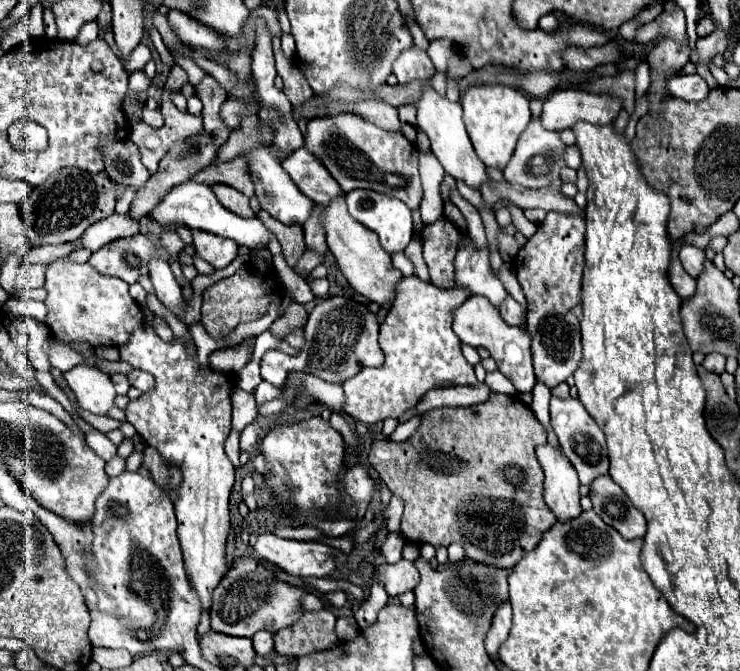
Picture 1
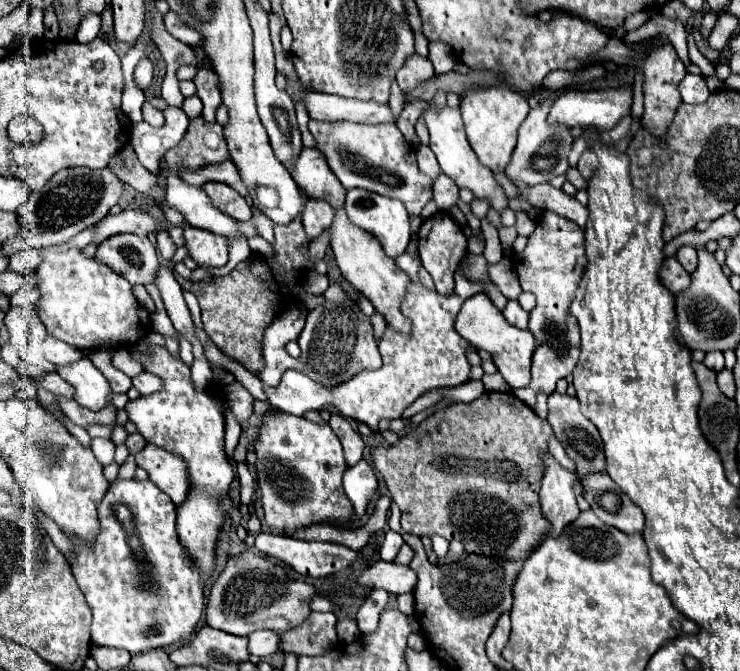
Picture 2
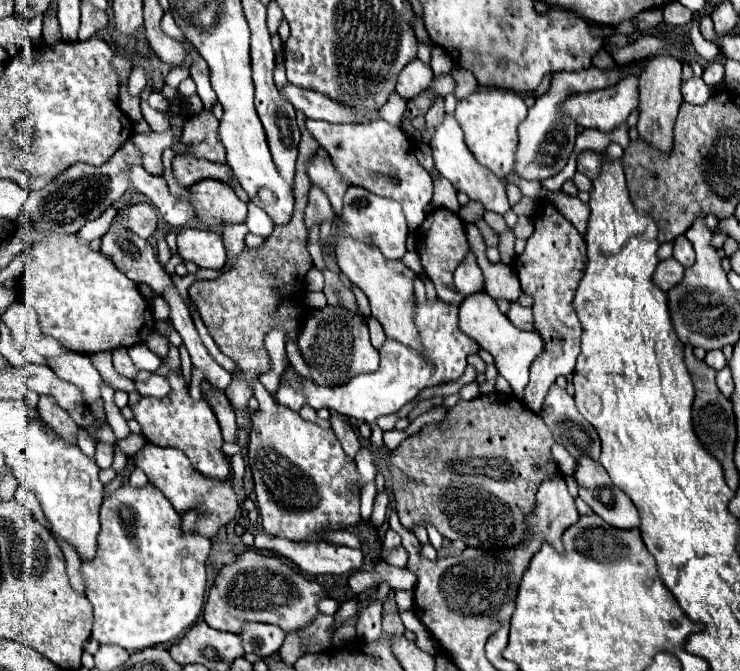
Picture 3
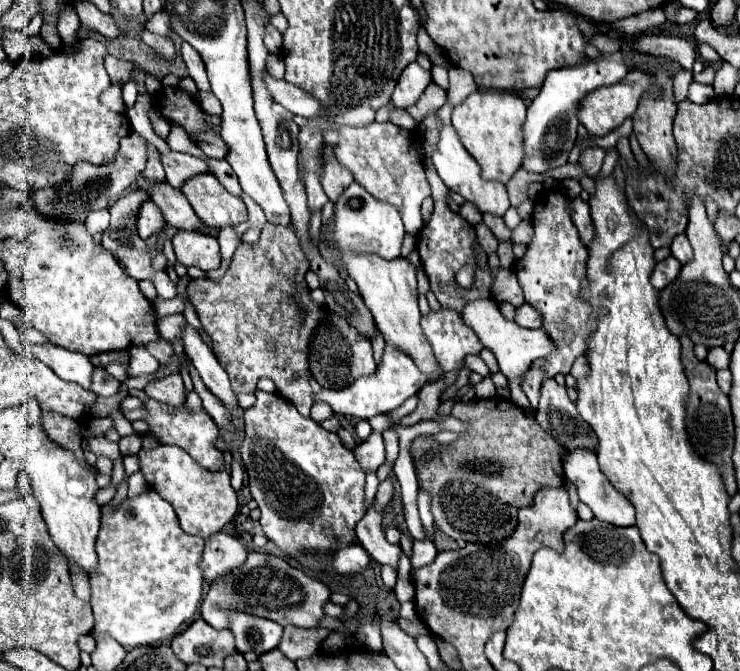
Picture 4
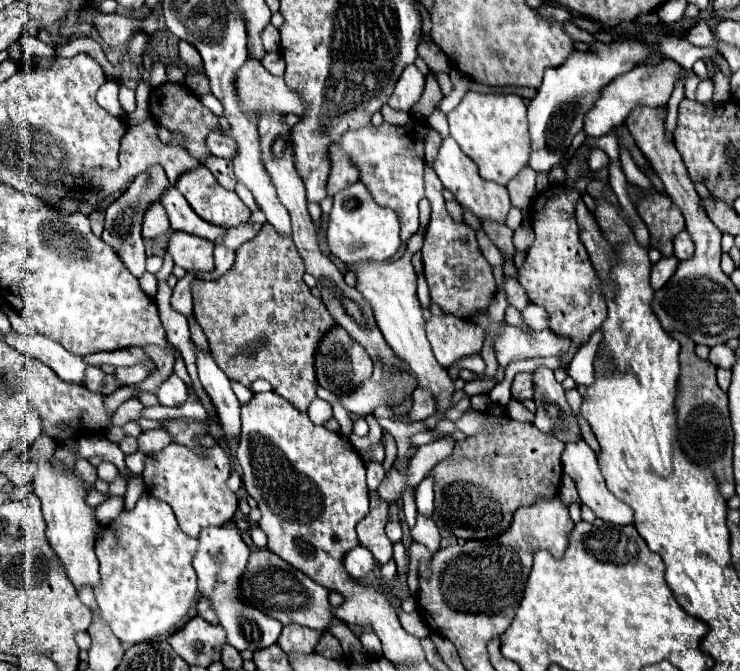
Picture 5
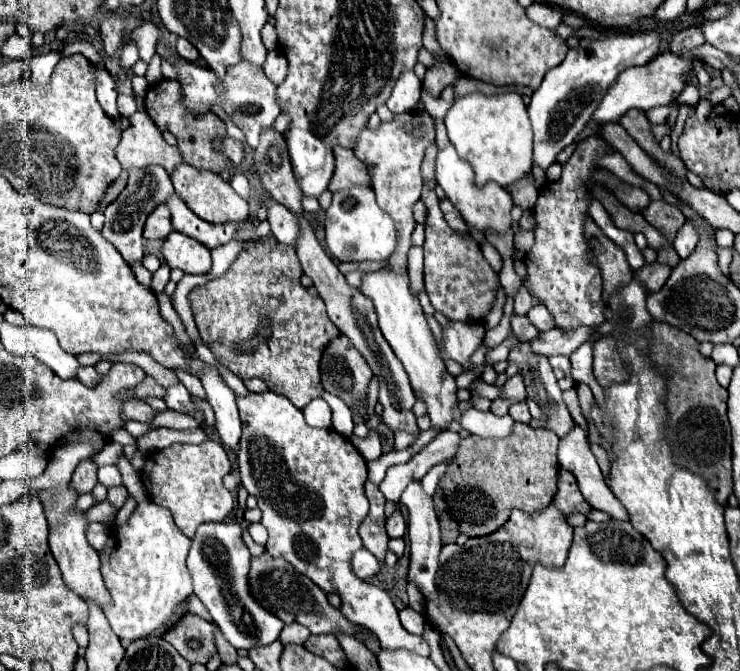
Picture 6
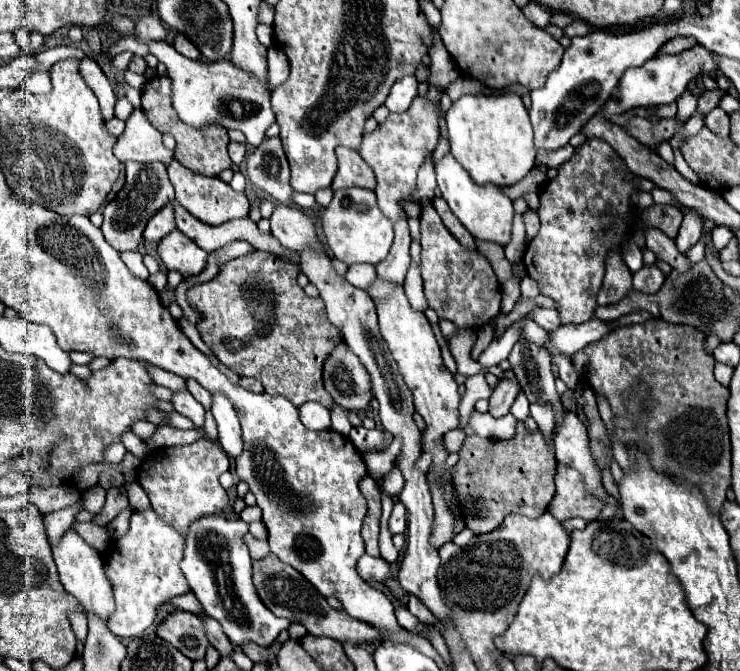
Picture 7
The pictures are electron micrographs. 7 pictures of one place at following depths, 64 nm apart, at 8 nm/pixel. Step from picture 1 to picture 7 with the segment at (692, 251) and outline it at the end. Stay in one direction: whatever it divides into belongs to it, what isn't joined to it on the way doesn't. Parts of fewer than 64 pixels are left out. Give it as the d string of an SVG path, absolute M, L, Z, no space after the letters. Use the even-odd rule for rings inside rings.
M690 212L684 216L684 222L680 226L680 232L676 236L676 246L682 254L686 254L698 240L702 238L702 220L696 212Z

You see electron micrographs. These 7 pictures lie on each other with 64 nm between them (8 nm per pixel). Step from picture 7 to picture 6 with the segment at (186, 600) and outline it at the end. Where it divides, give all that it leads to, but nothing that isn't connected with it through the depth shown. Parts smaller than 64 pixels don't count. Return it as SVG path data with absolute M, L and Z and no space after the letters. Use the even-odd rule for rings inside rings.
M192 594L190 598L188 598L188 604L186 604L186 608L192 612L192 614L196 614L196 616L200 616L200 618L204 618L204 620L208 620L208 622L214 622L212 620L212 616L210 616L210 612L206 610L206 606Z

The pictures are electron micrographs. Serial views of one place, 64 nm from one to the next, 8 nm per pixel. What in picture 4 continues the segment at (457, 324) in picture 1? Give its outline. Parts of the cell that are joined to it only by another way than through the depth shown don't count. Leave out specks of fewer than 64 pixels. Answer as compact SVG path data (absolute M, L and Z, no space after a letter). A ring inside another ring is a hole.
M492 298L468 302L462 310L462 320L464 320L464 324L468 324L468 328L474 330L474 334L480 338L482 346L488 348L490 352L494 352L500 372L510 382L510 400L514 404L520 404L520 408L528 410L528 398L522 392L522 376L530 370L530 364L536 358L544 358L548 352L552 352L552 342L548 340L548 336L544 336L542 330L526 330L526 328L520 328L518 324L514 324L512 320L508 322L500 314L498 304Z

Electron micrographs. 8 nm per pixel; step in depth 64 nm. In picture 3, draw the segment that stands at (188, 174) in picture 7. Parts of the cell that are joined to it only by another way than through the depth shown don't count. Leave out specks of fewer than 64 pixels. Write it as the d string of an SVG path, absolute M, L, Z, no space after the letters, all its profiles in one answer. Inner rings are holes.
M204 180L204 184L196 184L192 192L200 196L200 204L204 204L204 212L208 212L212 220L224 220L228 224L242 224L246 220L248 206L230 186L218 180Z

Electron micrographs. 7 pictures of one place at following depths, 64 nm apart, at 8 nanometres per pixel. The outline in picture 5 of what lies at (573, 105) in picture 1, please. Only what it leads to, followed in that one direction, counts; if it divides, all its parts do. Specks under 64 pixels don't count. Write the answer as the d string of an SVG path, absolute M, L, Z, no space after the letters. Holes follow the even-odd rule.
M662 58L662 62L658 66L636 66L632 68L628 74L618 76L612 84L604 86L598 100L594 102L594 106L586 112L584 116L584 130L588 136L604 136L608 132L612 132L614 128L618 128L626 116L630 114L630 110L634 110L638 104L666 104L672 90L674 90L674 82L684 74L682 66L678 66L674 60L670 58Z

